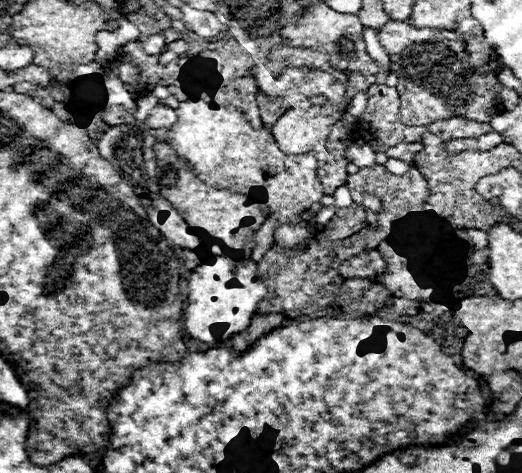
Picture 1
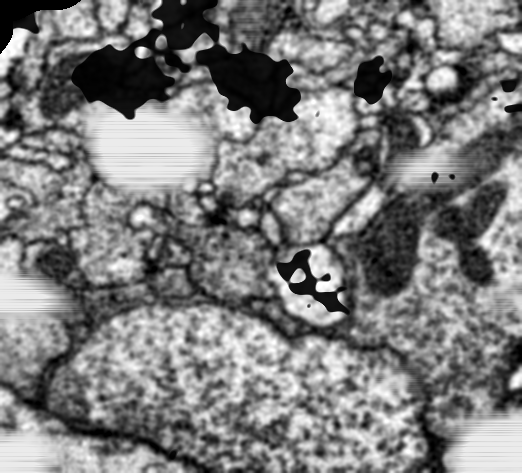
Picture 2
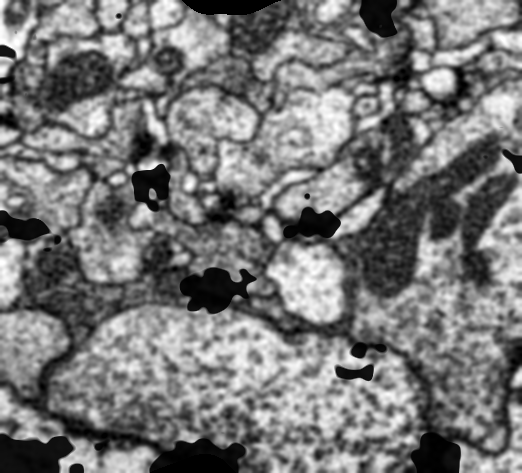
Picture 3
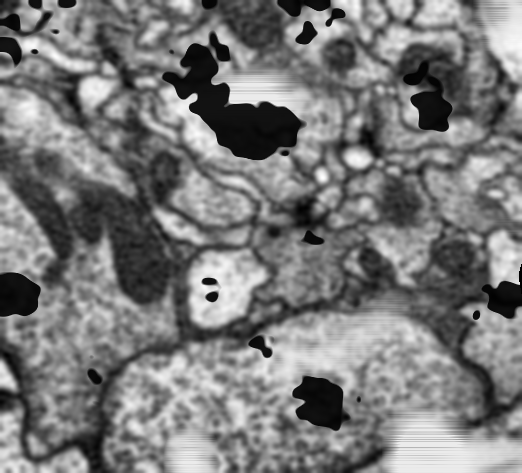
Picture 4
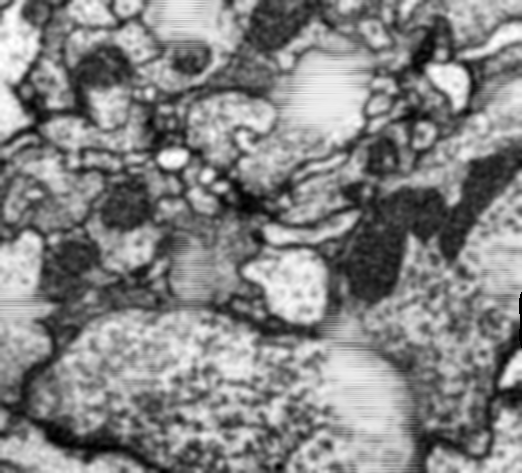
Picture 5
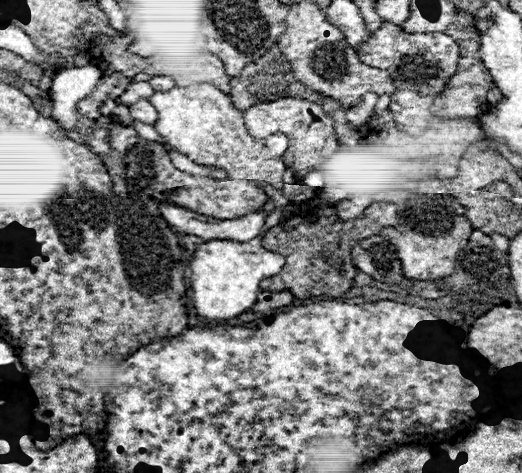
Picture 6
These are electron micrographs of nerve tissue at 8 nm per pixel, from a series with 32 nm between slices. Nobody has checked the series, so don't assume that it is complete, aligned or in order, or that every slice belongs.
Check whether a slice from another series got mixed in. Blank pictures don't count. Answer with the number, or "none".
none

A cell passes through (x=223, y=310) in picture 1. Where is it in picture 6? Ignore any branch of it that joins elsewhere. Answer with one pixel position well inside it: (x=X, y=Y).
(x=226, y=275)

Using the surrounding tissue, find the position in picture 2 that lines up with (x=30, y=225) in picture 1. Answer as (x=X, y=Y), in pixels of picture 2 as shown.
(x=502, y=212)

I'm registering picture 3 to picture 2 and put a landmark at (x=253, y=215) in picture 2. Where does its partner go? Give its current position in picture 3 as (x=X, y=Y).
(x=253, y=215)

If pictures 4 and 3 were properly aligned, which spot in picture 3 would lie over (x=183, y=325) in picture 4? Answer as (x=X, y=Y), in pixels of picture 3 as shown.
(x=348, y=318)

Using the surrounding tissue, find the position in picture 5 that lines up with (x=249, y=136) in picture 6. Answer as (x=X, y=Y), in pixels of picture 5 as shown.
(x=272, y=130)

